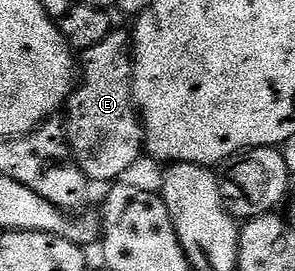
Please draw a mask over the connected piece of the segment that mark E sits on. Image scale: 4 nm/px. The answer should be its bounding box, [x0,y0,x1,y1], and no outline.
[63,29,145,184]

